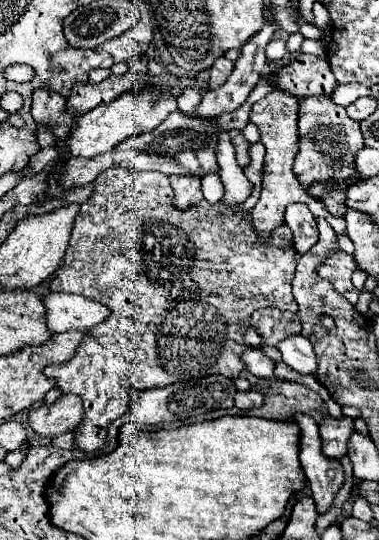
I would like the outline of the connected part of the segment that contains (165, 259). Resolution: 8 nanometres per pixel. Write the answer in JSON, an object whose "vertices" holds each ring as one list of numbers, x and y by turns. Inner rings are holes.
{"vertices":[[106,169,106,173,100,173,94,181,94,193,92,197,80,205,80,211,76,215,76,221,74,221,74,229,72,229,72,239,70,239,70,245,66,249,66,255,64,255,64,267,58,269,58,277,52,277,48,283,50,283,50,289,52,291,62,291,62,293,78,293,78,295,84,295,88,299,94,299,102,305,106,305,112,313,110,317,92,327,92,335,88,335,74,359,70,359,68,363,64,365,58,365,58,367,46,367,44,373,52,379,56,379,56,385,58,389,68,395,78,395,84,403,84,417,82,417,82,423,78,425,76,429,76,437,74,437,74,447,80,449,80,451,96,451,100,447,106,445,106,429,108,425,126,413,128,409,128,397,134,395,134,393,142,393,146,389,154,389,154,387,166,387,166,385,172,385,172,383,178,383,178,381,186,381,186,377,206,377,206,375,224,375,224,377,230,377,230,379,236,379,242,371,244,371,244,365,242,365,242,353,246,349,250,349,252,345,248,345,244,341,244,331,248,329,250,325,250,317,256,309,264,309,264,307,276,307,276,309,286,309,286,311,298,311,298,303,294,301,294,295,292,295,292,279,294,279,294,271,296,271,296,259,298,259,298,253,294,249,294,243,292,243,292,231,288,225,282,225,278,229,272,231,270,239,268,241,260,241,258,235,256,235,256,229,252,227,250,223,250,215,242,215,240,207,234,207,234,209,228,209,222,201,216,203,216,205,210,205,208,201,200,201,196,207,192,209,186,209,186,211,178,211,174,209,172,205,172,189,170,189,170,181,164,173,144,173,144,171,134,171,134,169]]}

